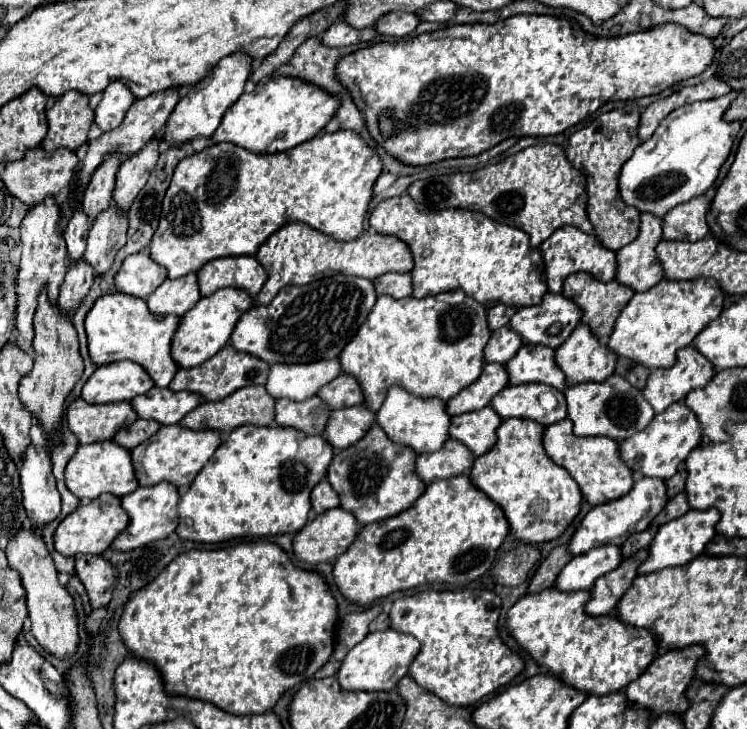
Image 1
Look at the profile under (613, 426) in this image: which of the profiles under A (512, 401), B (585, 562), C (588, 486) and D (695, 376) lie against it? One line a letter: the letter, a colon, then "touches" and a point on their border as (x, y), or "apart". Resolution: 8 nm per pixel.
A: touches (566, 403)
B: apart
C: touches (589, 436)
D: touches (648, 401)

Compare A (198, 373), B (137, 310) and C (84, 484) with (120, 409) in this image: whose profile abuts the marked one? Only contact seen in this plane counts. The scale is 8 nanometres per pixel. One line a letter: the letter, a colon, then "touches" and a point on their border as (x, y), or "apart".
A: apart
B: apart
C: touches (96, 441)

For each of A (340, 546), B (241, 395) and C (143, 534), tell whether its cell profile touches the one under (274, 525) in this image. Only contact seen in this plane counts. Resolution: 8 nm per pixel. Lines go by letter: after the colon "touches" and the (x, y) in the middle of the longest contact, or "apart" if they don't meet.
A: touches (304, 526)
B: touches (249, 423)
C: touches (178, 514)

